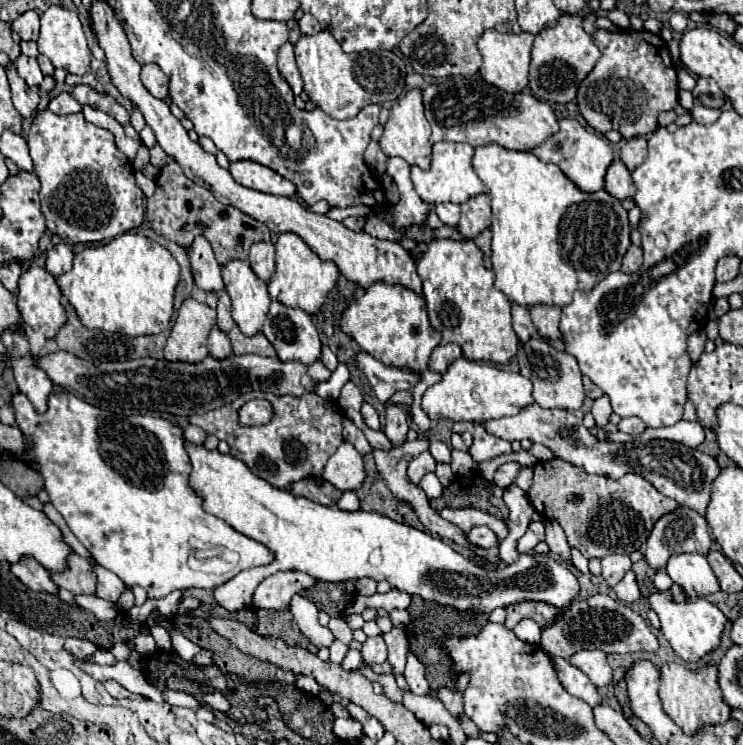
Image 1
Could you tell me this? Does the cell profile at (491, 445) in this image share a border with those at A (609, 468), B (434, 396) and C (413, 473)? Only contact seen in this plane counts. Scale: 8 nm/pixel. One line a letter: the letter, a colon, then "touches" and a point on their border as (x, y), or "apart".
A: touches (495, 433)
B: touches (469, 421)
C: apart

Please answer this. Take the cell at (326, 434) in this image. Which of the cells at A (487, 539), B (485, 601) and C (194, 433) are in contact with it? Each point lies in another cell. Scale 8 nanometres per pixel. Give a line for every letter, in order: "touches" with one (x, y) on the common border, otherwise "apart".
A: apart
B: touches (256, 474)
C: touches (199, 427)

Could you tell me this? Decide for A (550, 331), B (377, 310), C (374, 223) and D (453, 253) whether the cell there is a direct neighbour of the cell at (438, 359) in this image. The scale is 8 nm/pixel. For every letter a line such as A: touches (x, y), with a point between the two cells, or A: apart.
A: apart
B: touches (430, 356)
C: apart
D: touches (456, 343)

